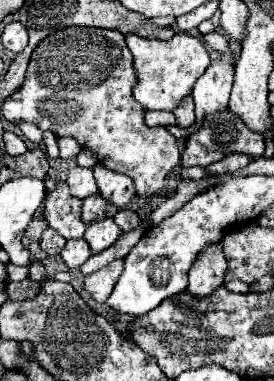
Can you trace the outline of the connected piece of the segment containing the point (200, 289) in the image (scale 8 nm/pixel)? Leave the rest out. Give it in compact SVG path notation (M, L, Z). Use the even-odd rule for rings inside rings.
M208 244L194 260L190 268L190 284L188 292L194 296L208 296L224 282L226 258L222 252L222 244Z

